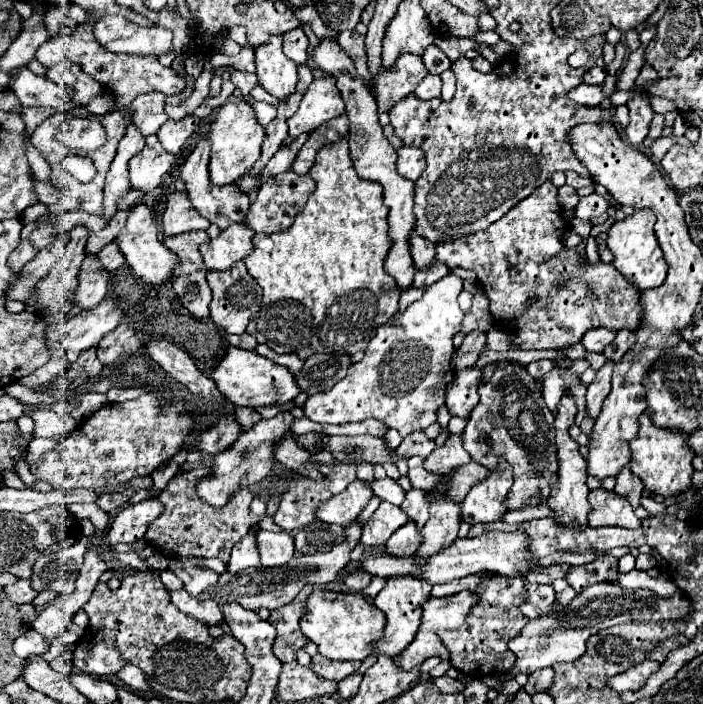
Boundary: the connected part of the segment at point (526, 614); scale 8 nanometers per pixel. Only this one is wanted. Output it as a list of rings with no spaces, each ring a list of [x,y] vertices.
[[[488,573],[482,583],[476,587],[474,591],[478,595],[478,607],[472,609],[472,613],[466,615],[466,621],[460,629],[446,630],[439,629],[437,631],[438,636],[442,639],[444,647],[450,651],[450,665],[454,669],[458,669],[460,673],[464,673],[466,677],[472,677],[472,679],[482,679],[486,675],[502,675],[504,671],[512,669],[514,667],[514,661],[516,657],[512,655],[512,651],[506,647],[506,643],[516,637],[520,633],[520,629],[536,619],[536,617],[542,617],[546,615],[552,607],[554,607],[554,589],[552,585],[532,585],[524,576],[507,577],[501,575],[492,575]]]

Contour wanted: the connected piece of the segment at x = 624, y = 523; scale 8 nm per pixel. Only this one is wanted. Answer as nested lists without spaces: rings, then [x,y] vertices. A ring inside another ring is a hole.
[[[596,489],[590,493],[592,511],[588,515],[590,527],[626,527],[638,529],[642,521],[634,515],[634,509],[624,501],[624,497],[616,495],[614,491]]]

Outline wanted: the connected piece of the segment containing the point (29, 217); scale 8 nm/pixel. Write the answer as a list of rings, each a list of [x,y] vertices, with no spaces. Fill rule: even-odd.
[[[36,203],[36,205],[28,207],[28,209],[24,209],[24,213],[22,213],[22,225],[34,223],[40,215],[44,215],[44,211],[48,211],[48,207],[44,207],[42,203]]]

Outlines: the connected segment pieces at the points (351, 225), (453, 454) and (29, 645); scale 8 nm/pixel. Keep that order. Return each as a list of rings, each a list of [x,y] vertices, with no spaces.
[[[346,139],[320,149],[310,175],[316,181],[316,191],[310,195],[292,227],[278,235],[256,233],[252,255],[244,259],[248,273],[264,291],[260,311],[252,315],[246,331],[254,335],[258,343],[276,343],[268,345],[276,353],[296,353],[300,359],[314,353],[354,355],[366,349],[378,325],[388,323],[398,313],[400,291],[396,281],[384,271],[384,259],[392,247],[392,239],[388,237],[388,207],[382,201],[380,183],[356,175]]]
[[[450,435],[442,449],[434,449],[424,459],[424,469],[436,471],[442,477],[450,469],[466,465],[468,461],[470,461],[470,455],[466,453],[466,449],[462,449],[462,435]]]
[[[32,629],[26,631],[24,635],[20,635],[16,639],[16,643],[14,643],[14,653],[18,657],[22,657],[22,659],[26,659],[28,655],[44,655],[48,649],[50,649],[48,641],[40,633],[36,633]]]

